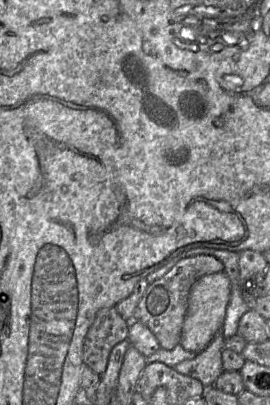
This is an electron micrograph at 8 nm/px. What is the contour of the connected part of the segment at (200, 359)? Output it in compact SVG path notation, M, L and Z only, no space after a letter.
M217 333L206 349L173 368L180 374L198 379L206 388L214 386L216 379L224 371L222 363L224 341L223 334Z

